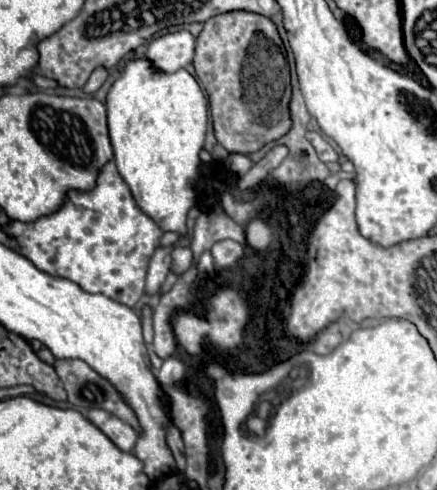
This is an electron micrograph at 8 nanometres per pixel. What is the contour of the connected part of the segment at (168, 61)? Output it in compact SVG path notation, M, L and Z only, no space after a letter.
M175 31L153 39L147 45L145 59L159 73L175 73L191 63L195 51L195 37L189 31Z

